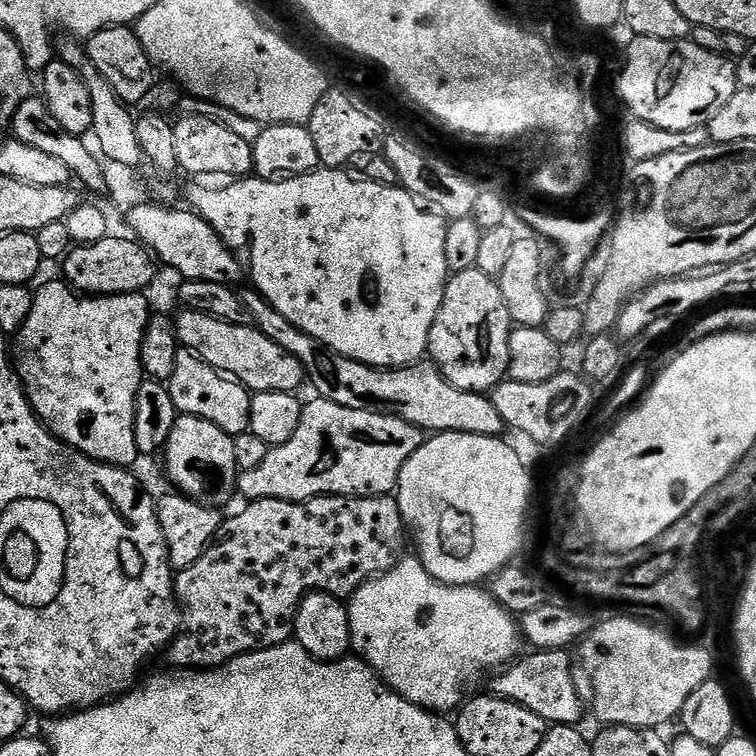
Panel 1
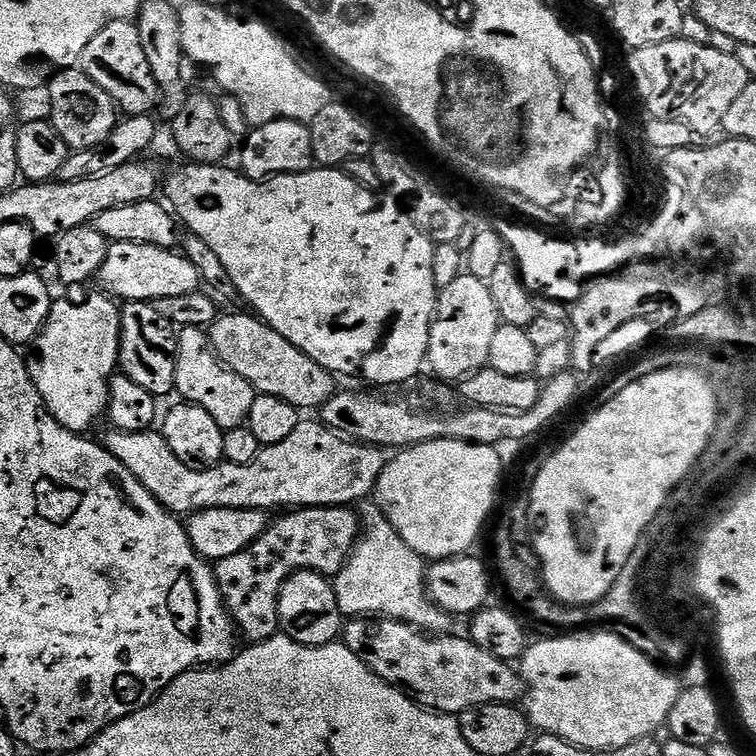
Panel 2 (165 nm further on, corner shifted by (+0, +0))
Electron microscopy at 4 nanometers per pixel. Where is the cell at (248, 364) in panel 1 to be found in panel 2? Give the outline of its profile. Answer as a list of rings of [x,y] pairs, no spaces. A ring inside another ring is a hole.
[[[236,312],[233,316],[217,315],[207,329],[216,357],[234,370],[234,374],[246,378],[246,382],[250,382],[259,395],[282,398],[301,410],[323,408],[324,403],[338,391],[337,377],[302,354],[298,346],[286,342],[278,330],[264,323],[259,316],[244,312]]]

